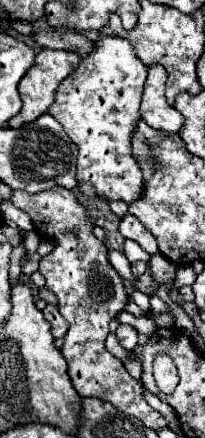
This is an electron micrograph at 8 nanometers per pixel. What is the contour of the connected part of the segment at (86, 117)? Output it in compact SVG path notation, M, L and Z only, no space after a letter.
M106 35L94 43L100 45L82 57L76 71L58 85L48 113L54 115L78 147L78 181L92 183L102 199L134 203L144 193L144 181L142 171L132 157L130 141L136 123L142 119L140 97L148 69L136 59L136 53L126 39Z

